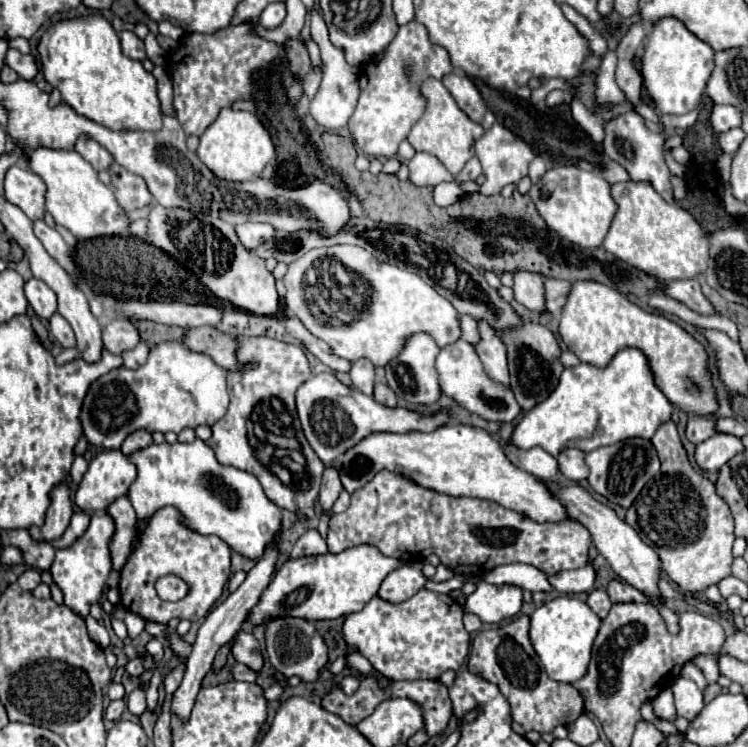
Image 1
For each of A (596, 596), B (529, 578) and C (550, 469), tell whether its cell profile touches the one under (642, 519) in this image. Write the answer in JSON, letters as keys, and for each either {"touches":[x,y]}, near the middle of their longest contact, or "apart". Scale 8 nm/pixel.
{"A":"apart","B":"apart","C":"apart"}

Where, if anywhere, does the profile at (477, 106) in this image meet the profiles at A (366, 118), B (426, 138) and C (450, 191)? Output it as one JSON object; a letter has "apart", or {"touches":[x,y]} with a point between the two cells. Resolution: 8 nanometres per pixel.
{"A":{"touches":[448,73]},"B":{"touches":[456,101]},"C":"apart"}

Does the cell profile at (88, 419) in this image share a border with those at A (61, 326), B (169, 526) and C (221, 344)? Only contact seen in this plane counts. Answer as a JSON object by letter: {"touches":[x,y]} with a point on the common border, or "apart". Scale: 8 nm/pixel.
{"A":"apart","B":"apart","C":{"touches":[205,353]}}

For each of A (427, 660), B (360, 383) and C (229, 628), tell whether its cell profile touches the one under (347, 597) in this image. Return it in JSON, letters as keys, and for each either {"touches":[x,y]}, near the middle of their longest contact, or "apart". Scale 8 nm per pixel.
{"A":{"touches":[362,607]},"B":"apart","C":{"touches":[259,596]}}

